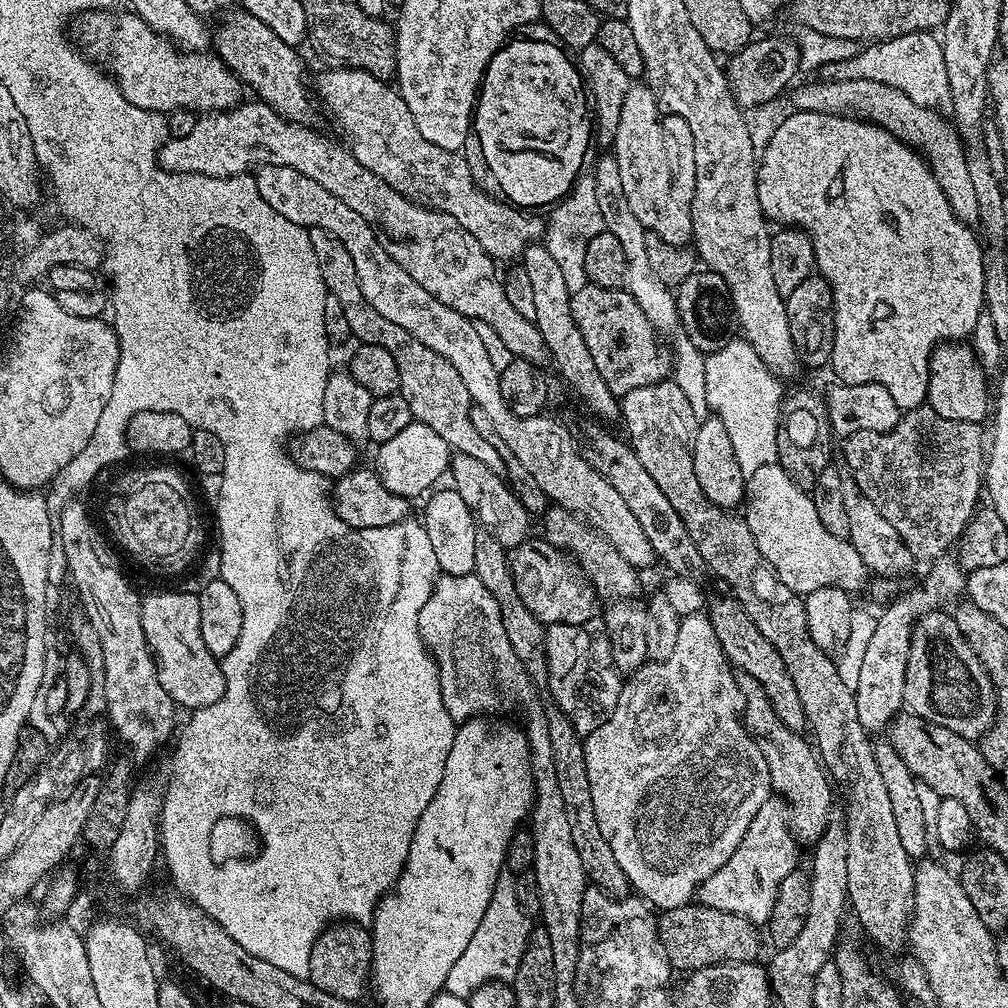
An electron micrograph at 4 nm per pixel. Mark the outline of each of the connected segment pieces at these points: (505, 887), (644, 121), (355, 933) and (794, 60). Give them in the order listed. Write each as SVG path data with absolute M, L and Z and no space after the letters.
M501 873L495 884L494 894L484 913L482 922L474 932L470 943L462 952L462 957L454 962L453 969L446 976L444 991L464 999L471 996L474 989L488 983L511 983L521 964L526 942L532 929L527 911L518 906L516 876L513 873Z
M647 86L629 87L626 102L622 102L622 118L618 121L618 134L610 145L618 162L618 170L622 174L622 190L626 190L626 202L630 202L630 210L638 217L638 222L667 244L687 245L692 238L692 213L676 201L672 193L672 164L668 161L668 148L664 145L664 128L660 125L662 109L654 94Z
M333 922L320 933L310 950L310 966L306 979L334 998L363 1001L370 988L372 974L372 933L363 924Z
M768 36L765 40L753 39L742 50L731 53L727 60L728 85L736 104L742 109L751 110L770 103L784 87L787 89L797 79L795 76L799 74L802 65L802 48L788 36Z

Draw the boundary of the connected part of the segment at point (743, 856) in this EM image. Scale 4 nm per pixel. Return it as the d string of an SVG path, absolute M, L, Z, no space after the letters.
M773 794L766 802L762 802L758 814L754 814L754 822L750 822L742 842L738 842L738 848L730 854L730 858L726 858L721 868L714 870L702 881L698 889L699 903L710 906L714 910L722 910L726 914L744 916L750 923L757 926L767 925L770 914L774 910L774 898L782 878L786 878L786 874L797 871L796 847L798 847L798 841L792 835L792 827L788 824L788 805L779 796Z

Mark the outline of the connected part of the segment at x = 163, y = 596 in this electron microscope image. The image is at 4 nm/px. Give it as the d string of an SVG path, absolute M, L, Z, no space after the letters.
M195 591L152 592L141 599L140 613L146 642L156 660L158 682L173 704L187 710L214 706L226 690L226 678L221 661L202 642L199 595Z

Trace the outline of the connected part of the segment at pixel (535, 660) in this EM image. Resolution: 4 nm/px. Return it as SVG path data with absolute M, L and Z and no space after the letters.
M477 531L474 538L474 566L473 573L479 578L486 590L494 594L498 602L498 610L502 614L502 626L506 626L506 638L510 638L510 646L514 646L514 654L518 654L518 662L526 670L533 685L537 689L544 690L548 687L548 659L546 658L546 638L544 633L546 625L538 622L534 614L526 608L526 602L518 596L518 590L514 586L512 571L508 565L510 556L498 541L486 531Z

